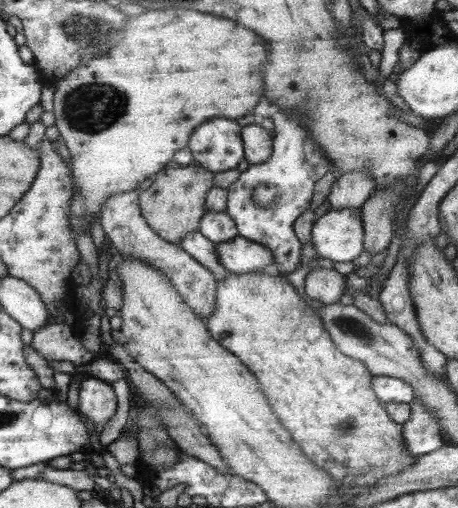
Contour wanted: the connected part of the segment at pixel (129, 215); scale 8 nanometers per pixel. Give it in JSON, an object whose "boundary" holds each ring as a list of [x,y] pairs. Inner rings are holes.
{"boundary":[[[127,191],[110,195],[104,201],[104,209],[100,213],[100,222],[106,237],[122,257],[134,257],[151,264],[157,271],[164,272],[177,287],[177,292],[184,297],[185,303],[201,319],[212,318],[216,311],[217,281],[209,269],[195,261],[181,246],[165,240],[146,221],[138,204],[139,191]]]}

